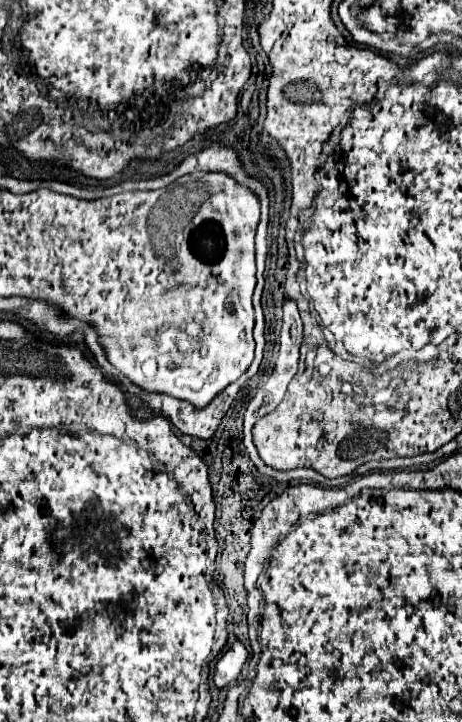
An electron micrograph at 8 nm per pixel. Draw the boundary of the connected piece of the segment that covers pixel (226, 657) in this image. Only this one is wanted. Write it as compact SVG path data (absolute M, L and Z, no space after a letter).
M234 641L234 645L218 659L216 671L214 671L214 683L218 689L228 687L240 677L240 671L244 667L244 661L248 659L248 651L240 641Z

